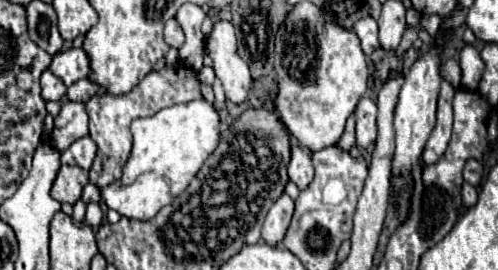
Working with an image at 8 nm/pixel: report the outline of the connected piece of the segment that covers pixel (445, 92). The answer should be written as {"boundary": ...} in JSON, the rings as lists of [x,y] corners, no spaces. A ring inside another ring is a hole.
{"boundary":[[[442,81],[438,97],[438,121],[426,143],[426,151],[422,153],[424,165],[434,165],[446,153],[452,135],[452,97],[454,97],[454,87],[448,81]]]}

